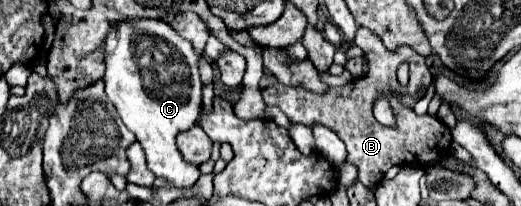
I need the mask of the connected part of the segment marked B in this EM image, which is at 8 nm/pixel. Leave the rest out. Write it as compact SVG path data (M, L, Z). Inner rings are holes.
M358 28L354 42L360 44L360 48L364 50L364 58L370 64L370 72L368 72L368 76L356 78L352 82L352 92L332 92L332 86L330 86L324 94L314 94L302 86L294 88L294 86L276 82L274 86L268 86L262 90L262 98L268 106L280 108L294 124L306 124L310 128L316 124L322 124L322 126L330 128L332 132L336 132L338 138L346 144L346 150L348 150L346 162L356 164L360 170L358 180L366 188L374 190L374 186L384 178L388 168L394 164L428 166L428 164L434 164L434 162L446 158L450 152L452 134L440 120L436 120L428 114L416 116L416 112L412 108L404 106L398 98L394 100L390 94L390 88L400 90L400 84L396 82L396 68L404 60L410 62L410 82L406 88L402 88L404 94L414 96L420 90L424 90L426 84L432 82L430 80L432 72L422 56L418 56L412 48L406 48L406 44L402 48L396 48L394 52L386 52L382 40L378 40L378 36L374 36L374 32L370 32L368 28ZM378 92L384 92L390 98L390 104L396 114L394 128L382 126L380 122L376 122L372 118L372 104L374 104L374 98Z

